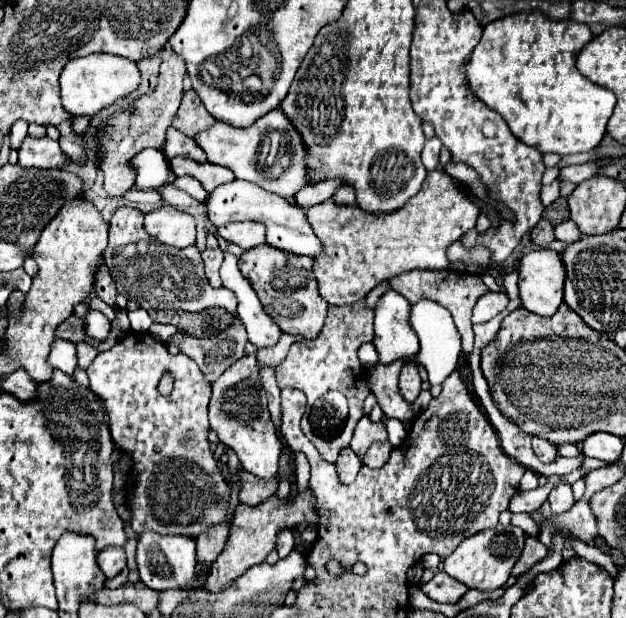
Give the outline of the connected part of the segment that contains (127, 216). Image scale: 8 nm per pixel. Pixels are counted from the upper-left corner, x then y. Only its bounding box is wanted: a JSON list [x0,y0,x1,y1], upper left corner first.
[105,206,237,314]

